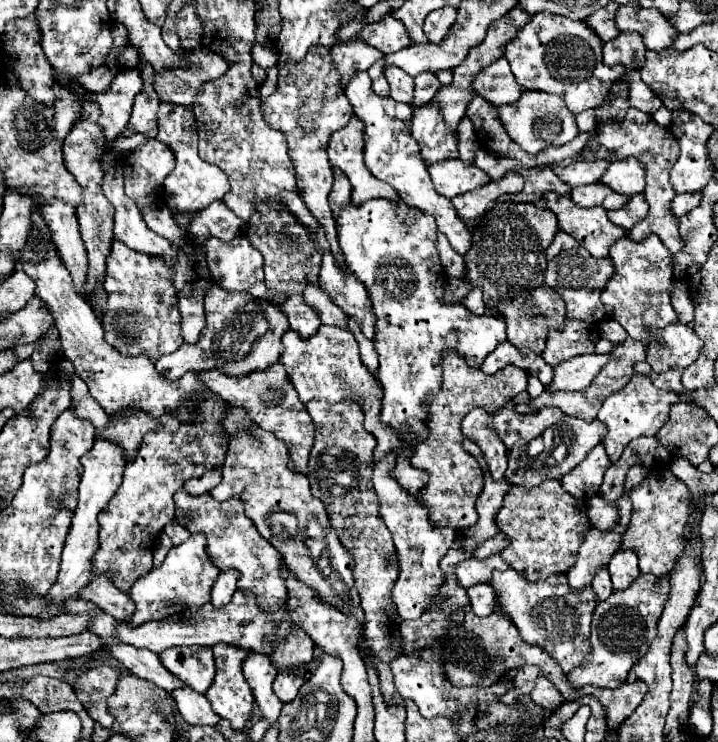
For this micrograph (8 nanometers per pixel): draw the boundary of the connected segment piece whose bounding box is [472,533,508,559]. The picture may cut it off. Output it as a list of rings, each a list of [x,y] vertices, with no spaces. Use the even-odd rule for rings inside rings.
[[[498,533],[496,537],[492,539],[486,539],[482,545],[478,545],[478,549],[474,549],[472,557],[478,557],[478,559],[486,559],[490,555],[496,555],[500,553],[504,547],[508,545],[508,537],[504,537],[504,533]]]

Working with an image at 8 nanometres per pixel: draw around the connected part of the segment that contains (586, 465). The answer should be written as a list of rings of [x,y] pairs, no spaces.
[[[596,445],[588,455],[582,465],[576,465],[574,471],[570,471],[566,477],[562,477],[562,487],[572,495],[578,497],[578,501],[588,499],[588,495],[598,495],[604,469],[608,469],[610,461],[604,451],[604,445]]]

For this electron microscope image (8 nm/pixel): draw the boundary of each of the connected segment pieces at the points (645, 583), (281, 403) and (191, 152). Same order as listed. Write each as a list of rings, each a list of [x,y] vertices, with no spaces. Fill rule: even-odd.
[[[640,574],[624,591],[614,591],[606,601],[600,601],[592,617],[592,635],[590,635],[590,657],[566,677],[574,689],[584,685],[616,689],[626,683],[632,665],[646,655],[650,641],[656,637],[656,623],[662,613],[662,605],[670,591],[668,575],[654,577],[652,574]]]
[[[274,363],[266,371],[254,371],[246,377],[238,377],[238,379],[222,375],[220,371],[202,371],[200,375],[202,375],[202,381],[214,393],[218,393],[224,401],[246,409],[252,421],[256,421],[264,429],[272,431],[278,439],[282,439],[290,451],[290,465],[298,473],[308,471],[308,457],[310,457],[310,449],[312,449],[312,441],[314,441],[314,423],[306,411],[306,405],[298,399],[298,393],[294,391],[292,383],[288,381],[288,375],[286,375],[286,369],[282,363]]]
[[[162,103],[158,109],[158,141],[168,145],[176,157],[176,169],[166,177],[164,189],[166,189],[166,207],[172,215],[178,213],[190,213],[190,211],[202,211],[208,205],[208,197],[222,197],[228,185],[228,177],[216,167],[200,159],[198,155],[198,133],[196,133],[196,121],[194,113],[188,107],[182,105],[168,105]]]

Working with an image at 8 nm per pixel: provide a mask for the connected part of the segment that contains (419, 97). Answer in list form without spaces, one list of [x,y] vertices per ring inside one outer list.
[[[420,73],[414,79],[414,101],[410,103],[410,107],[416,111],[420,105],[430,103],[438,87],[440,87],[440,81],[436,79],[434,73]]]

